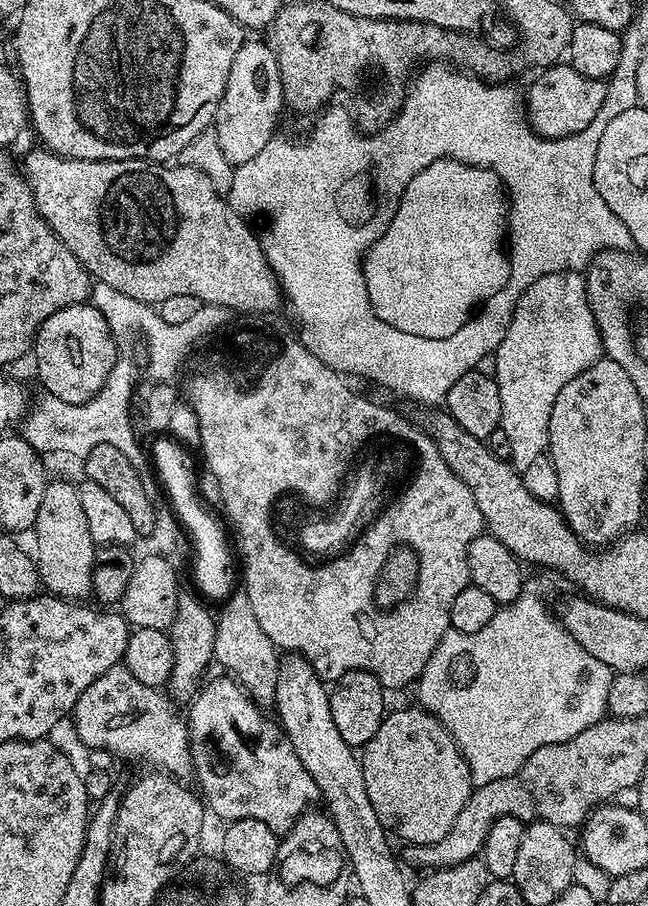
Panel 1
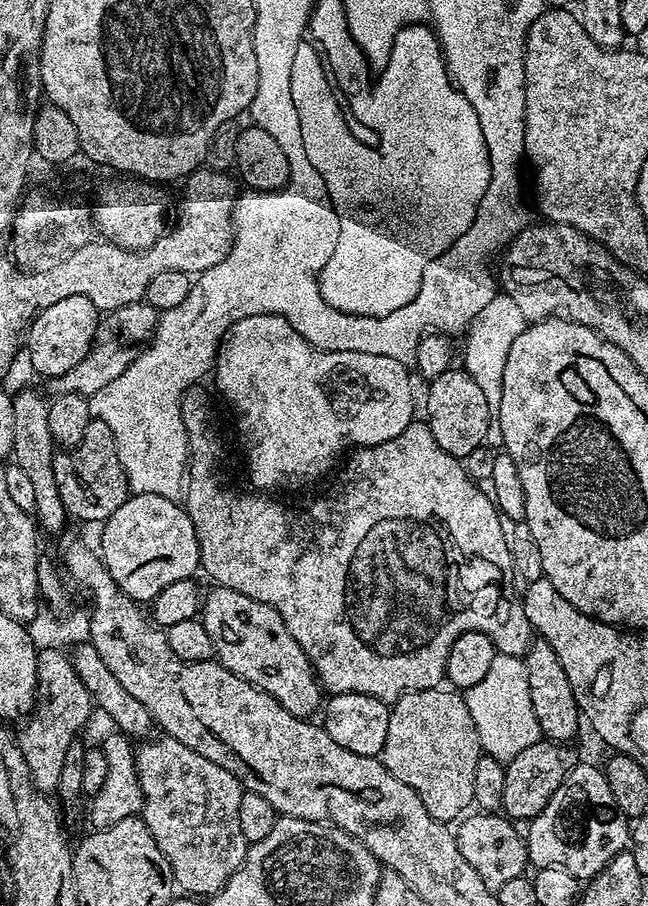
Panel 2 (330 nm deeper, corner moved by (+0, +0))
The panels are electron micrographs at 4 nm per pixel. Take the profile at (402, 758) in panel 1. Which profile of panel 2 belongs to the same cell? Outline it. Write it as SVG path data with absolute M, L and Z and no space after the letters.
M441 686L411 692L394 701L386 746L378 759L398 782L406 782L422 798L422 806L435 820L452 822L473 807L474 770L478 770L481 755L478 730L463 695Z

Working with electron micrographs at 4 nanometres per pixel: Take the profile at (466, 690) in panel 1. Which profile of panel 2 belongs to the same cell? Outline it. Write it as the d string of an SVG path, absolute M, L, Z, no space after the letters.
M496 655L486 678L466 689L463 698L470 710L470 718L474 718L483 755L507 762L522 754L526 746L534 746L542 739L538 718L534 718L534 706L530 702L526 666L521 657Z

